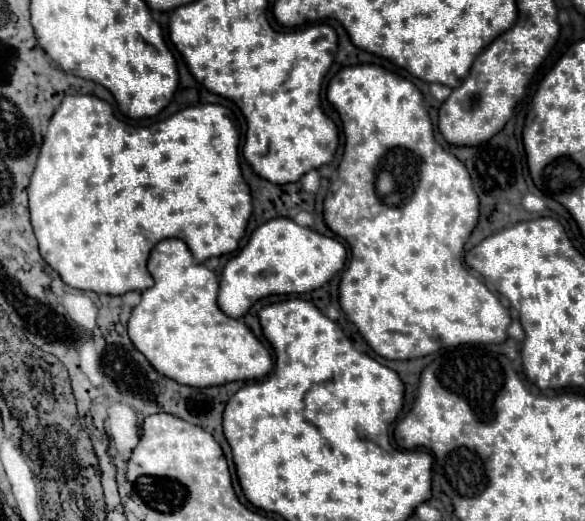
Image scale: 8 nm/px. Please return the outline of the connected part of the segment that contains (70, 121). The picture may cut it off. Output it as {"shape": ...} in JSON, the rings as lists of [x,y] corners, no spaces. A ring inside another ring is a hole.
{"shape":[[[68,95],[64,97],[62,105],[56,109],[56,113],[52,115],[46,135],[44,135],[44,143],[38,155],[38,163],[34,169],[34,175],[30,179],[30,187],[28,187],[28,197],[30,197],[30,223],[34,227],[34,235],[40,247],[40,255],[42,259],[60,275],[60,279],[74,287],[74,289],[82,289],[82,291],[94,291],[98,295],[124,295],[128,291],[144,291],[148,287],[154,285],[148,269],[146,269],[146,261],[148,255],[152,251],[152,247],[156,243],[160,243],[162,239],[182,239],[196,263],[204,263],[210,257],[220,257],[226,253],[236,251],[240,239],[244,237],[244,229],[248,223],[248,217],[252,213],[252,199],[250,199],[250,189],[246,185],[246,181],[242,179],[240,173],[240,163],[238,163],[238,131],[234,127],[234,123],[230,121],[230,111],[222,105],[198,105],[198,107],[186,107],[180,109],[176,115],[156,123],[156,125],[148,125],[148,127],[132,127],[122,123],[120,119],[114,117],[112,107],[102,101],[96,99],[92,95]]]}

